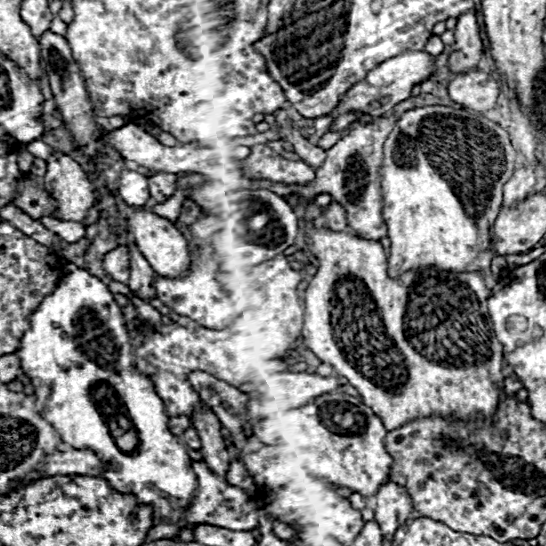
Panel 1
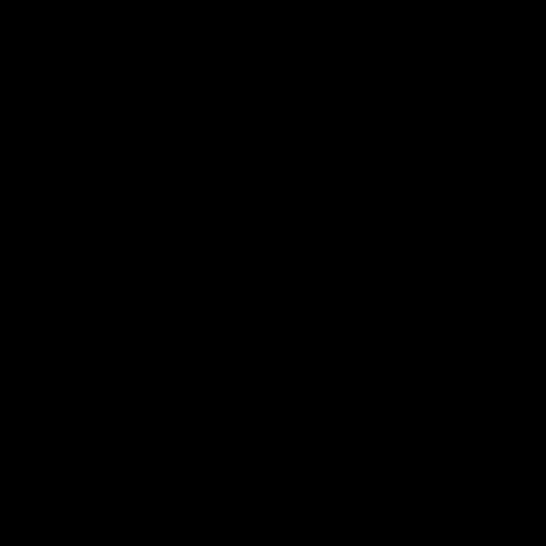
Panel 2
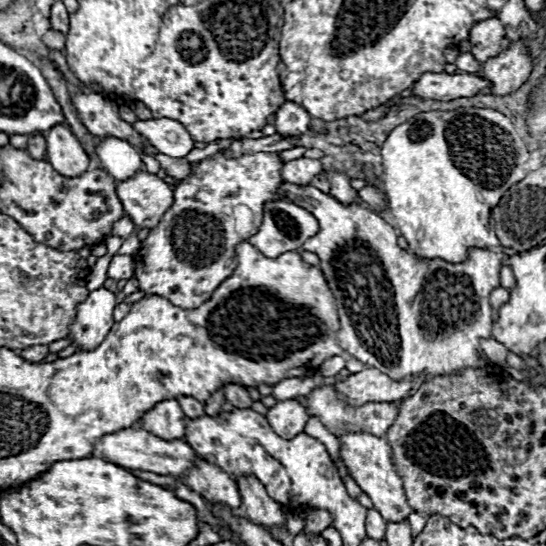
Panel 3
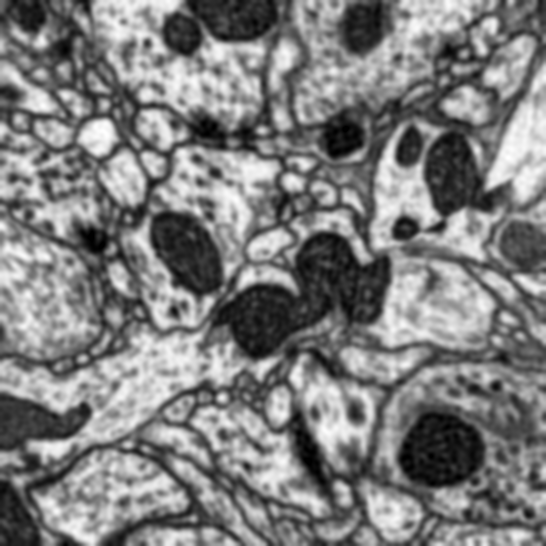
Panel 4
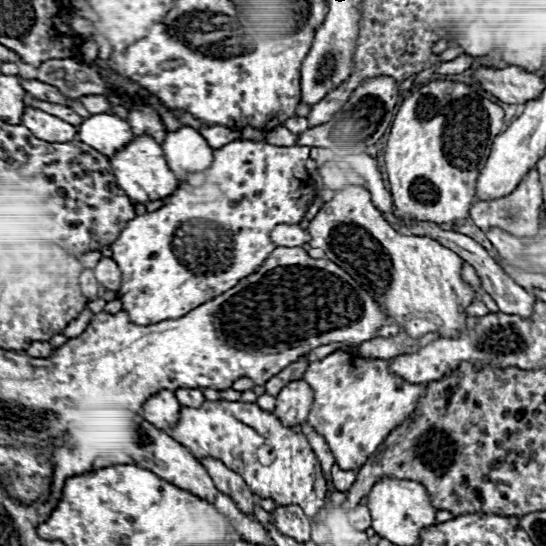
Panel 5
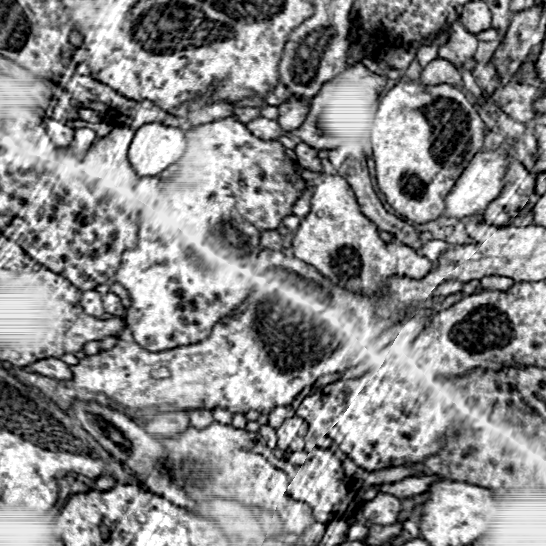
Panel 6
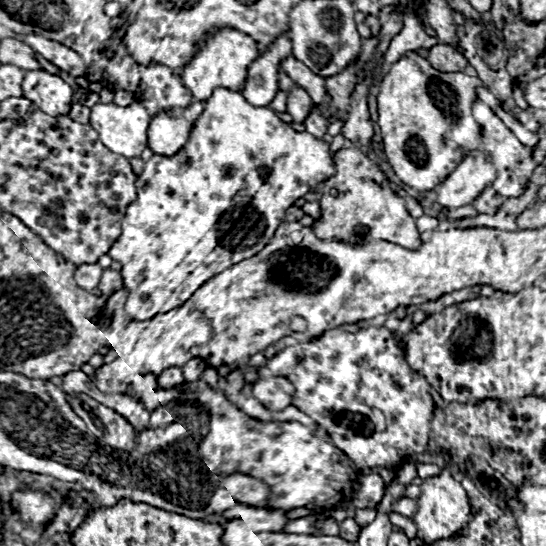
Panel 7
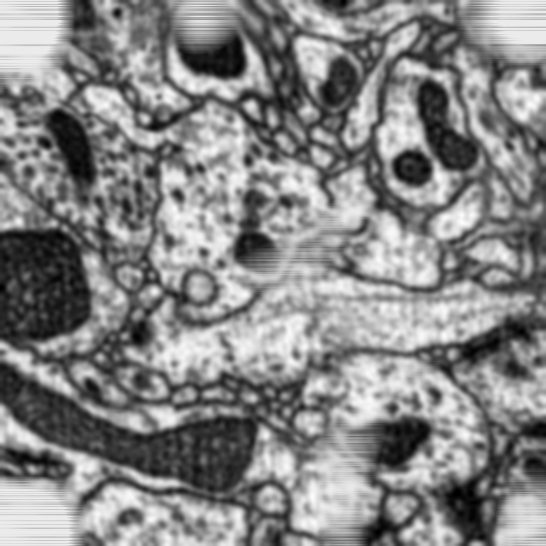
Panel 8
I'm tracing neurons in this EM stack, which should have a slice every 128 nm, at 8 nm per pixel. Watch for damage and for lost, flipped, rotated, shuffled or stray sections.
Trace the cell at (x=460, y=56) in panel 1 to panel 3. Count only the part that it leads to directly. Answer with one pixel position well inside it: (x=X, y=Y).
(x=486, y=36)

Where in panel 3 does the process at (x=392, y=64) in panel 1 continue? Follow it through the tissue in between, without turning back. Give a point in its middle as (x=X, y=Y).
(x=433, y=86)

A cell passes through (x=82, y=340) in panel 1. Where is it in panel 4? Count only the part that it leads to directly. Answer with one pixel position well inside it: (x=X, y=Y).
(x=113, y=314)

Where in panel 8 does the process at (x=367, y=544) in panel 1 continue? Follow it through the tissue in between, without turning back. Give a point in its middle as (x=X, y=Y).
(x=401, y=507)

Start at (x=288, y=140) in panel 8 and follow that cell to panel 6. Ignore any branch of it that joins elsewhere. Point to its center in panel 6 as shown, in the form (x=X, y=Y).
(x=293, y=113)

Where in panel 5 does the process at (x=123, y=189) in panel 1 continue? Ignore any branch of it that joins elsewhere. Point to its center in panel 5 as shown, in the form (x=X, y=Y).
(x=104, y=132)

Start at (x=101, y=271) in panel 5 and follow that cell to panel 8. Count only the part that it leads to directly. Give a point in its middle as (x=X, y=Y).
(x=149, y=297)

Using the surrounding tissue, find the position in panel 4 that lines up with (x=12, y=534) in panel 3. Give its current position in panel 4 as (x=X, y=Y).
(x=33, y=511)

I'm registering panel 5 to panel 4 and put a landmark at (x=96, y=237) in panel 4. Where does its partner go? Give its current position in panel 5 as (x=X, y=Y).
(x=98, y=235)

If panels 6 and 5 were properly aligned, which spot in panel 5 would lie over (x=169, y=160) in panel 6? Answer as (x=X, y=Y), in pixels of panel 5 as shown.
(x=206, y=170)

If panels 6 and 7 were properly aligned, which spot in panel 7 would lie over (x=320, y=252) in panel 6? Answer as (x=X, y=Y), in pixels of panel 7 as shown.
(x=325, y=226)

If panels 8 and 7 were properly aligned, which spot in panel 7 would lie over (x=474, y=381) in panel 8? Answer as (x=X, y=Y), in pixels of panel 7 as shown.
(x=437, y=346)

